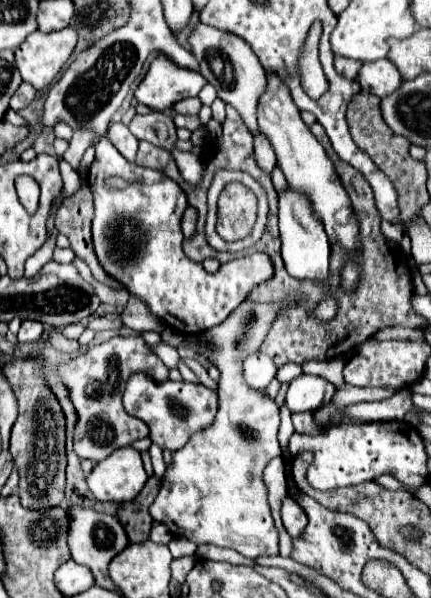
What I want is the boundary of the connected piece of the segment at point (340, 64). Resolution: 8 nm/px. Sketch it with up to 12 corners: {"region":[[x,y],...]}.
{"region":[[335,55],[335,71],[357,79],[361,61]]}

